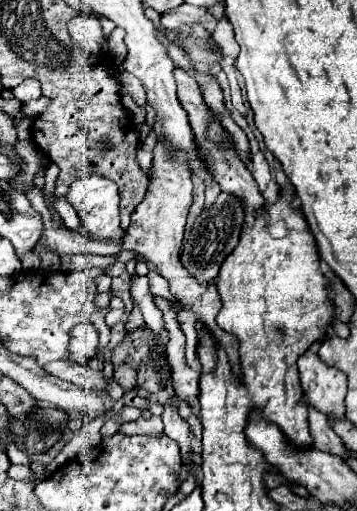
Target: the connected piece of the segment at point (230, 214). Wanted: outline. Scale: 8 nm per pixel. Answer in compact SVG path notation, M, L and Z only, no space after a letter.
M221 192L217 196L211 210L201 212L201 216L197 218L197 222L191 230L189 240L183 244L183 264L187 270L193 272L193 276L197 276L197 280L213 282L213 278L219 274L223 260L235 250L235 246L239 242L243 218L245 218L245 212L243 212L241 200L227 192Z

